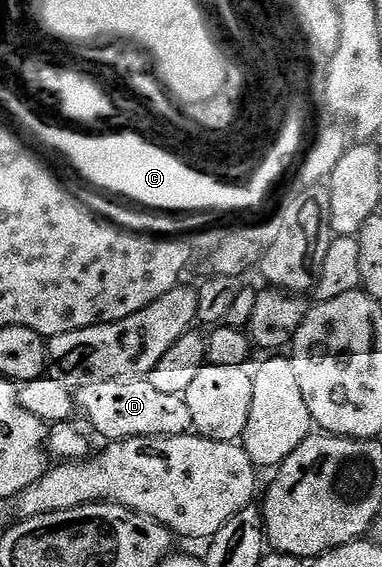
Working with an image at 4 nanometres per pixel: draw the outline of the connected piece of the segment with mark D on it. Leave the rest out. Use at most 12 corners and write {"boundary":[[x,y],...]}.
{"boundary":[[146,380],[78,387],[75,408],[108,443],[193,430],[182,394]]}

